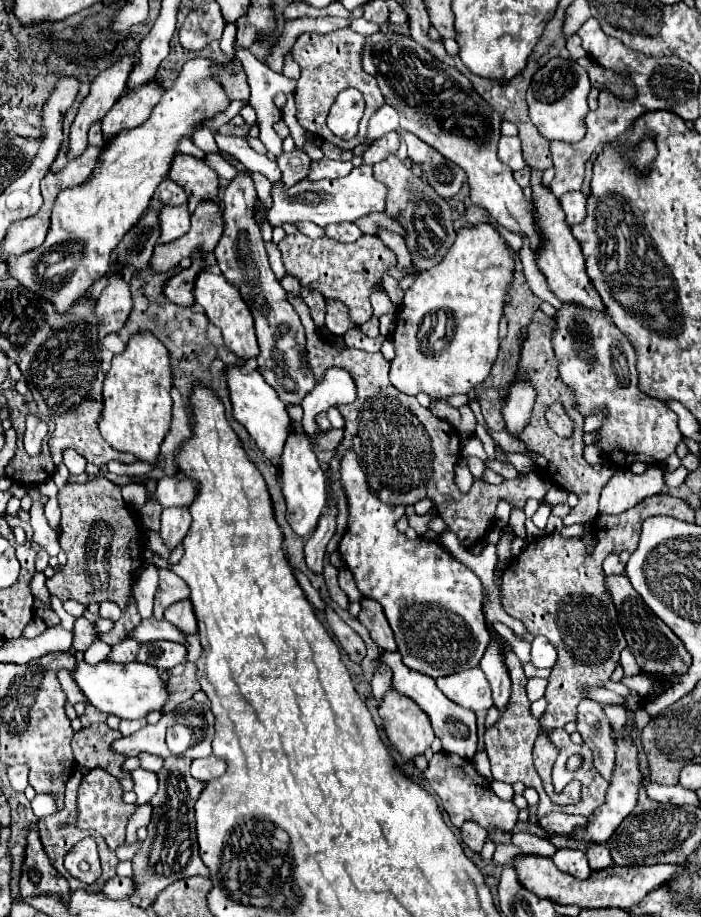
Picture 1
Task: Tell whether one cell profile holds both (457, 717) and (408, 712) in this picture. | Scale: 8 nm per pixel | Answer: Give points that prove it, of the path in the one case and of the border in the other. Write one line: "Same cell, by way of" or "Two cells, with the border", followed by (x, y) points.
Two cells, with the border (391, 689), (396, 693), (402, 694), (404, 697), (410, 698), (423, 710), (429, 717), (436, 737)

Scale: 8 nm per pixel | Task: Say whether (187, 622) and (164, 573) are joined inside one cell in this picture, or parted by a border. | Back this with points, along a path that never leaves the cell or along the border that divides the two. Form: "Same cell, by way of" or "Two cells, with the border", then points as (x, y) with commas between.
Two cells, with the border (164, 619), (164, 613), (167, 611), (167, 608), (170, 608), (173, 604), (176, 604), (181, 600), (190, 598)

